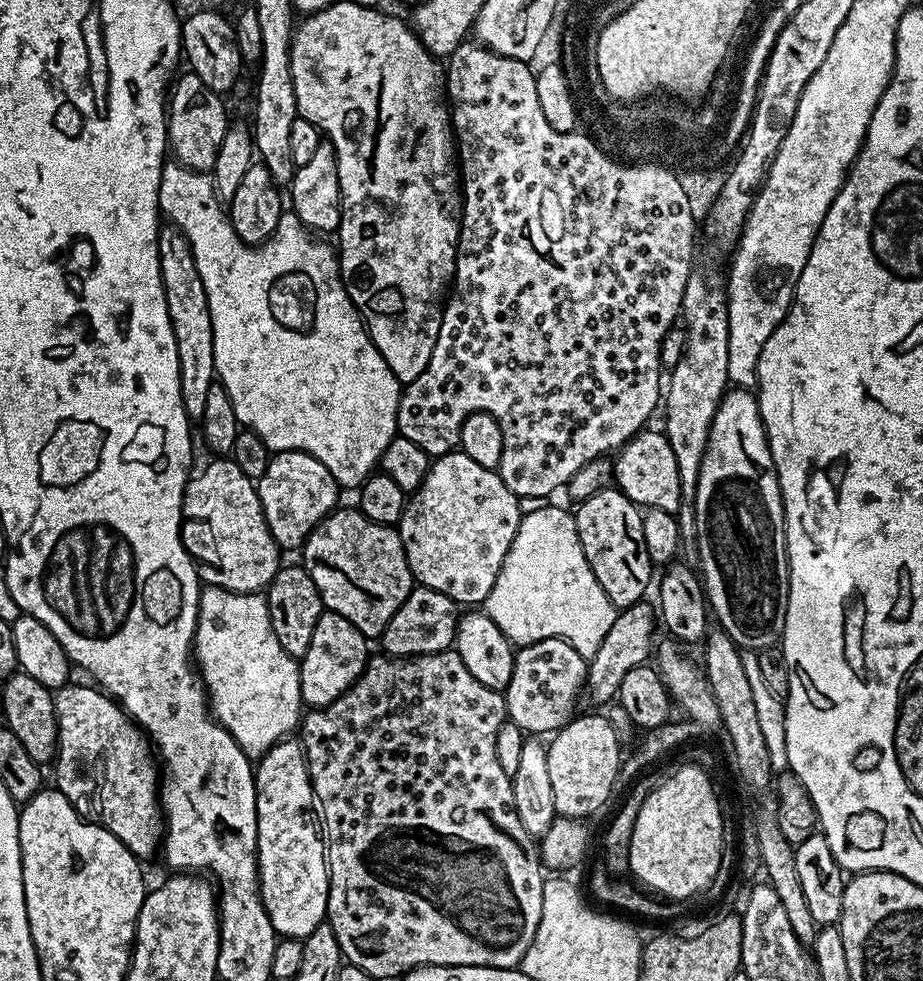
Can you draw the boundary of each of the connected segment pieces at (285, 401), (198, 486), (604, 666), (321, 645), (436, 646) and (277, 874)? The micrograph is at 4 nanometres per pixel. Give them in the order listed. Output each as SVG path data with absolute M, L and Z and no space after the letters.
M168 162L165 163L164 169L162 170L162 178L160 179L160 185L158 186L158 202L160 203L160 214L165 221L171 222L176 229L178 229L186 238L186 242L190 246L192 251L192 257L194 262L198 266L198 278L202 278L202 286L206 286L206 302L210 306L210 322L212 323L212 333L214 334L214 366L216 367L215 379L219 383L224 385L226 394L230 398L230 402L234 406L234 414L238 418L238 422L249 432L256 433L257 438L264 443L265 447L268 449L269 453L275 454L277 452L305 452L310 454L314 458L318 458L318 462L322 462L322 466L326 466L326 470L330 470L330 474L335 478L337 485L341 489L352 488L352 490L359 489L360 485L368 479L369 476L373 475L377 471L380 459L384 457L384 451L390 446L390 442L396 437L396 419L398 418L398 402L400 401L400 394L402 391L402 385L399 378L393 374L390 370L390 366L386 366L386 358L382 358L382 354L378 350L378 346L374 346L374 342L370 338L368 333L368 328L364 324L364 320L360 316L360 311L354 306L354 302L350 298L350 294L346 294L346 286L342 281L340 281L340 262L337 253L328 244L323 244L323 239L317 238L309 230L304 223L296 217L295 212L288 210L283 213L278 222L278 226L274 230L274 234L269 240L265 240L263 244L257 246L254 244L247 244L242 242L242 238L238 238L238 234L234 230L231 220L228 218L228 214L225 205L222 203L221 199L216 193L216 187L213 184L213 177L211 175L202 172L193 172L192 169L184 167L183 164L179 162Z
M212 458L197 476L195 473L189 479L184 488L184 505L180 507L180 514L180 540L193 561L212 568L211 587L225 588L231 592L263 593L276 571L282 567L282 549L270 534L257 485L239 469L233 459Z
M648 602L631 604L629 608L622 608L617 611L614 618L614 626L606 638L602 638L602 646L598 646L598 654L594 654L588 660L588 679L586 681L586 696L596 704L604 704L607 700L617 699L622 678L627 671L634 670L634 666L645 663L653 655L654 639L652 635L658 629L658 616Z
M325 610L318 618L318 626L314 626L314 638L310 638L310 650L299 657L300 665L300 689L304 704L309 709L324 708L330 702L334 702L364 672L370 659L368 652L369 641L342 614Z
M423 586L413 587L412 592L394 610L394 618L378 638L383 651L389 656L421 656L435 652L449 651L456 642L456 627L460 621L461 609L442 590L430 590Z
M285 738L269 750L265 756L259 757L254 768L256 778L256 878L260 886L260 897L264 903L266 914L274 926L277 937L291 938L293 940L304 940L319 924L325 923L328 914L328 857L326 855L326 844L318 831L318 824L312 821L314 816L314 797L312 795L312 779L308 773L308 757L304 751L304 745L296 738Z

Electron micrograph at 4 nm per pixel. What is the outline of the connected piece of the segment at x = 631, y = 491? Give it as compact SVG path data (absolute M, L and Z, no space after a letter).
M641 430L623 445L615 453L616 456L616 480L615 487L619 488L620 493L626 498L630 498L632 503L641 509L647 510L657 508L663 512L671 512L673 514L680 508L680 499L682 498L682 482L678 482L678 462L674 458L674 450L670 450L670 442L663 431L648 432L649 430Z

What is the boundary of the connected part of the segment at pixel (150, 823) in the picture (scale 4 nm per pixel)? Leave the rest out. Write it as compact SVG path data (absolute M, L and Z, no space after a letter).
M69 682L54 692L54 710L58 722L54 757L55 787L85 821L101 824L110 830L110 834L114 834L114 838L118 838L118 842L122 842L122 846L126 846L126 850L133 852L137 860L147 862L155 852L157 855L161 851L164 839L165 818L158 791L158 764L147 735L132 723L123 707L107 692L88 684Z

